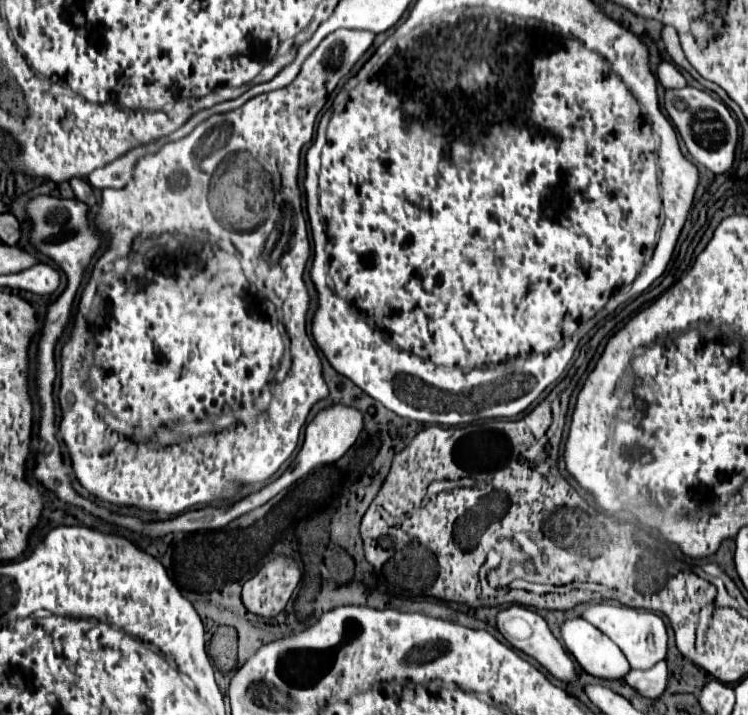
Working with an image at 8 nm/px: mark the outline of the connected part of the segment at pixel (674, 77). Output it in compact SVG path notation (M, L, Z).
M667 61L659 63L659 67L657 67L657 79L659 79L659 83L665 89L669 89L669 87L675 89L675 87L685 87L687 85L685 77L679 73L679 69L673 63L667 63Z

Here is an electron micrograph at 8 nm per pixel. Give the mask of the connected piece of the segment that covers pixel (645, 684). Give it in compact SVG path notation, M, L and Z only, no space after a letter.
M659 661L657 665L653 665L651 669L631 669L627 675L625 675L625 681L635 689L639 691L643 697L649 697L649 699L655 699L659 697L665 687L667 687L667 663L665 661Z

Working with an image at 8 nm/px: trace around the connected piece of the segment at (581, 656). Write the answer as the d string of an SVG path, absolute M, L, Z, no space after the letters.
M581 617L567 619L559 625L565 649L591 675L603 679L623 679L629 663L621 649L603 631Z

